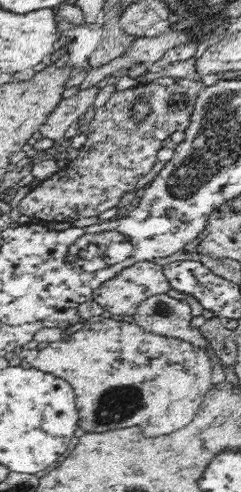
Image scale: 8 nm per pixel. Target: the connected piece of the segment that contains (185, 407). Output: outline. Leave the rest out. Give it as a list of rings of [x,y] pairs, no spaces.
[[[127,319],[86,323],[73,334],[50,342],[30,363],[73,387],[79,427],[91,432],[143,426],[145,436],[171,434],[191,422],[213,388],[213,362],[203,348],[153,334]]]

